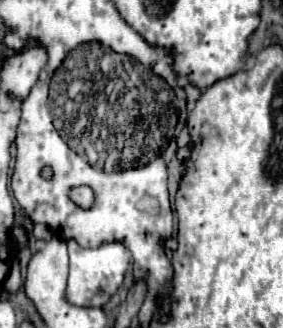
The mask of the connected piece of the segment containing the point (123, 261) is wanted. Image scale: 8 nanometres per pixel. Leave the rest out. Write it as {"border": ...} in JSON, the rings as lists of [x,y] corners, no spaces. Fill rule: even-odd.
{"border":[[[69,239],[69,281],[67,281],[67,299],[71,304],[80,307],[103,307],[111,295],[117,293],[117,289],[123,283],[125,271],[131,261],[131,253],[121,243],[107,243],[97,249],[81,247],[77,241]]]}

